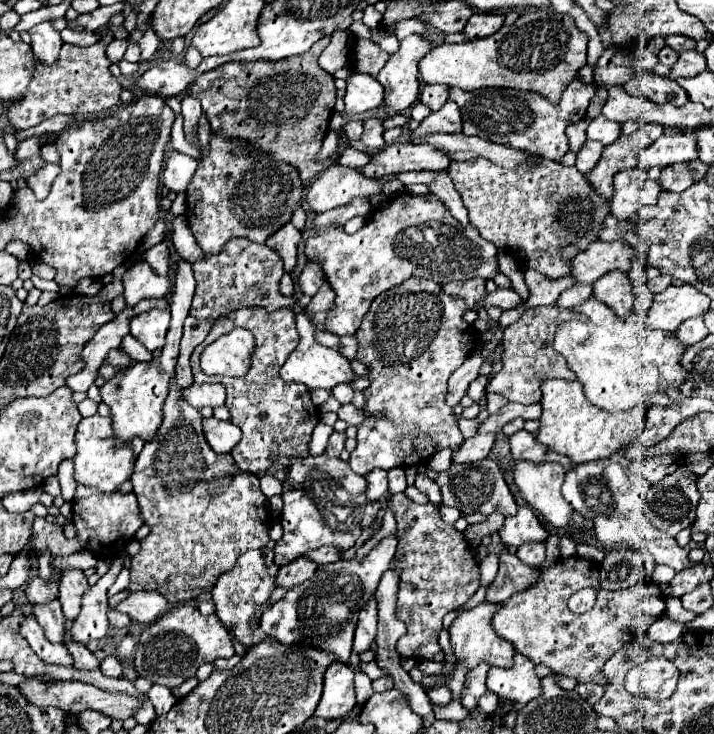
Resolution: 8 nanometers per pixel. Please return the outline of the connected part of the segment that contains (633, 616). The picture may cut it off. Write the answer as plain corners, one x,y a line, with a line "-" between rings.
570,557
558,559
554,565
540,567
538,571
540,577
536,585
514,593
500,603
500,609
492,617
494,631
534,663
542,663
554,673
574,677
578,683
604,685
602,667
612,653
632,641
638,631
648,631
664,613
664,595
660,589
652,581
638,581
638,585
622,591
598,591
592,611
576,615
568,609
568,599
578,589
598,587
596,563
582,557

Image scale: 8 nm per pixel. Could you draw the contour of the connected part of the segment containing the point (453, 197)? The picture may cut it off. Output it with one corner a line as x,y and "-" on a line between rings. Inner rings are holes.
438,175
438,179
430,185
430,191
440,197
444,201
444,205
448,207
448,211
452,213
452,217
456,217
460,221
460,225
468,225
468,211
462,205
462,197
458,195
458,191
454,189
452,181
448,175

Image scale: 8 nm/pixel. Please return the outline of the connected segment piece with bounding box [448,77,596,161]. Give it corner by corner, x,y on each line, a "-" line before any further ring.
574,77
558,103
548,101
540,93
524,93
524,91
500,89
500,87
486,87
476,91
462,91
458,87
452,87
448,99
460,107
462,133
478,135
498,145
540,153
552,161
560,161
568,151
568,139
564,129
570,123
576,123
586,117
586,109
594,95
596,95
594,83
586,85
580,81
580,77

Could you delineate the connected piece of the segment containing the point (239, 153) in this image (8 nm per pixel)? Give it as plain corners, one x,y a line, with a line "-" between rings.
194,135
194,141
190,141
190,143
194,143
200,149
202,165
196,169
192,181
186,189
186,203
188,203
186,219
204,253
218,255
224,249
224,245
228,243
228,239
232,239
232,237
246,237
250,241
264,243
266,237
270,233
274,233
274,229
278,229
278,225
290,221
294,207
300,205
300,201
302,201
302,181
294,167
280,163
280,161
272,161
270,157
266,157
264,161
262,159
248,161
250,147
242,141
226,141
224,137
212,135
208,149
202,149

